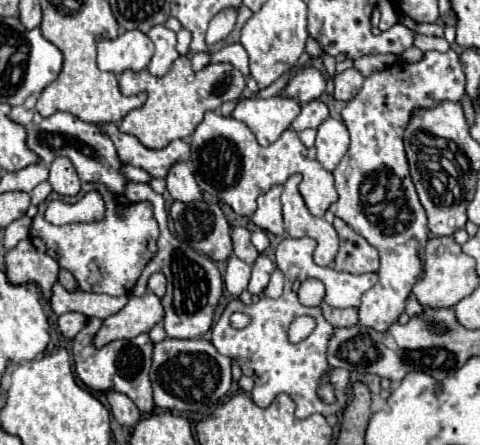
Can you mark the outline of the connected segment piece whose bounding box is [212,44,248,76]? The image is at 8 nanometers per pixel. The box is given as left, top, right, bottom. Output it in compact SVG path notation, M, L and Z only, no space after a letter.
M226 44L212 56L212 62L228 62L236 66L244 76L248 76L248 54L242 44Z

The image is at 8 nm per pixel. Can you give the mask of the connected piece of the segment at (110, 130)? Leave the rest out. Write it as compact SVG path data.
M98 124L98 128L104 134L108 134L110 140L114 142L122 164L132 164L136 168L142 168L152 178L164 178L166 172L170 170L170 164L178 160L186 162L190 156L190 146L184 140L174 140L160 150L150 150L142 146L142 142L136 136L120 132L116 124Z

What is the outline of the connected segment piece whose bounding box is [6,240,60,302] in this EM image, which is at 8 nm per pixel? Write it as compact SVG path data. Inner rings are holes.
M30 240L18 242L16 248L6 254L6 274L12 284L36 282L46 302L52 298L52 286L58 280L58 262L46 254L40 254Z

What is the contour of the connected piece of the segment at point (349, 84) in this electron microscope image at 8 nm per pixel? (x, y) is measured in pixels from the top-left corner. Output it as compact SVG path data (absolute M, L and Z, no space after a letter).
M354 68L344 70L342 74L336 74L336 78L334 78L334 98L338 102L352 100L358 94L358 90L362 88L362 80L364 80L364 76Z

